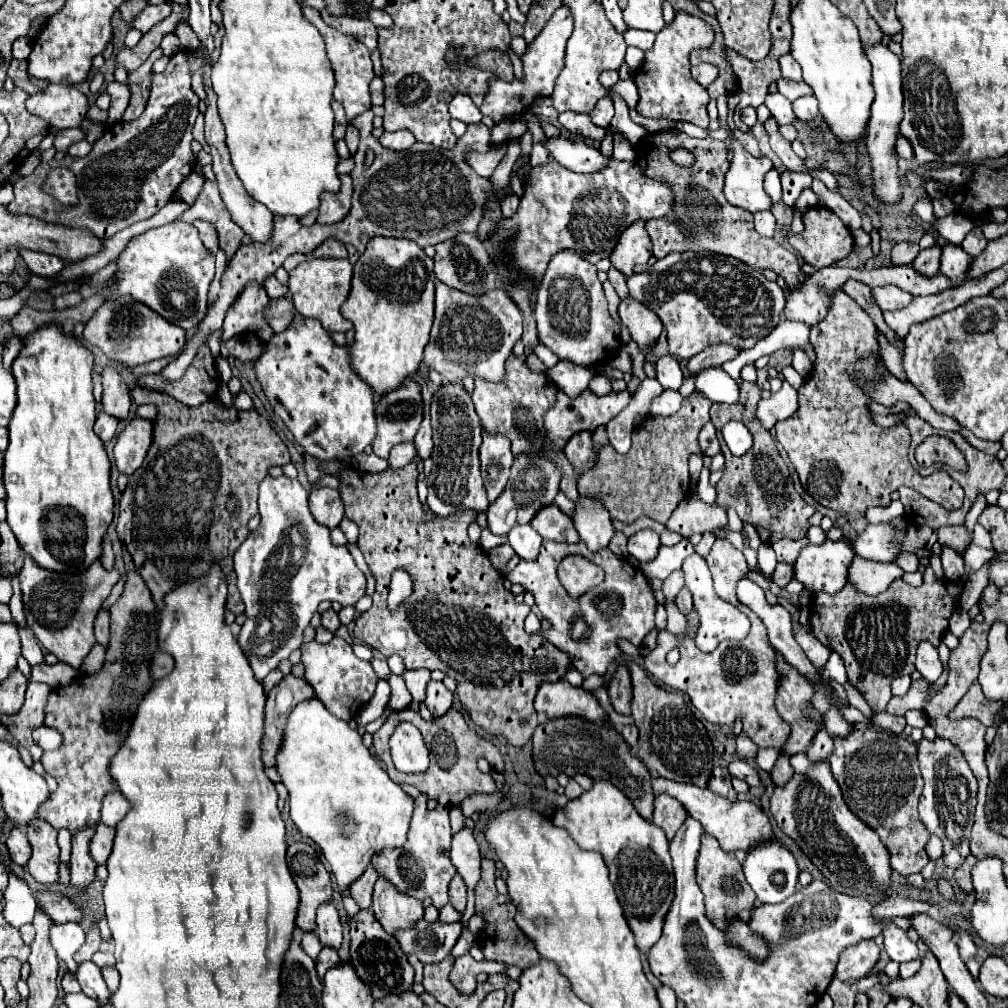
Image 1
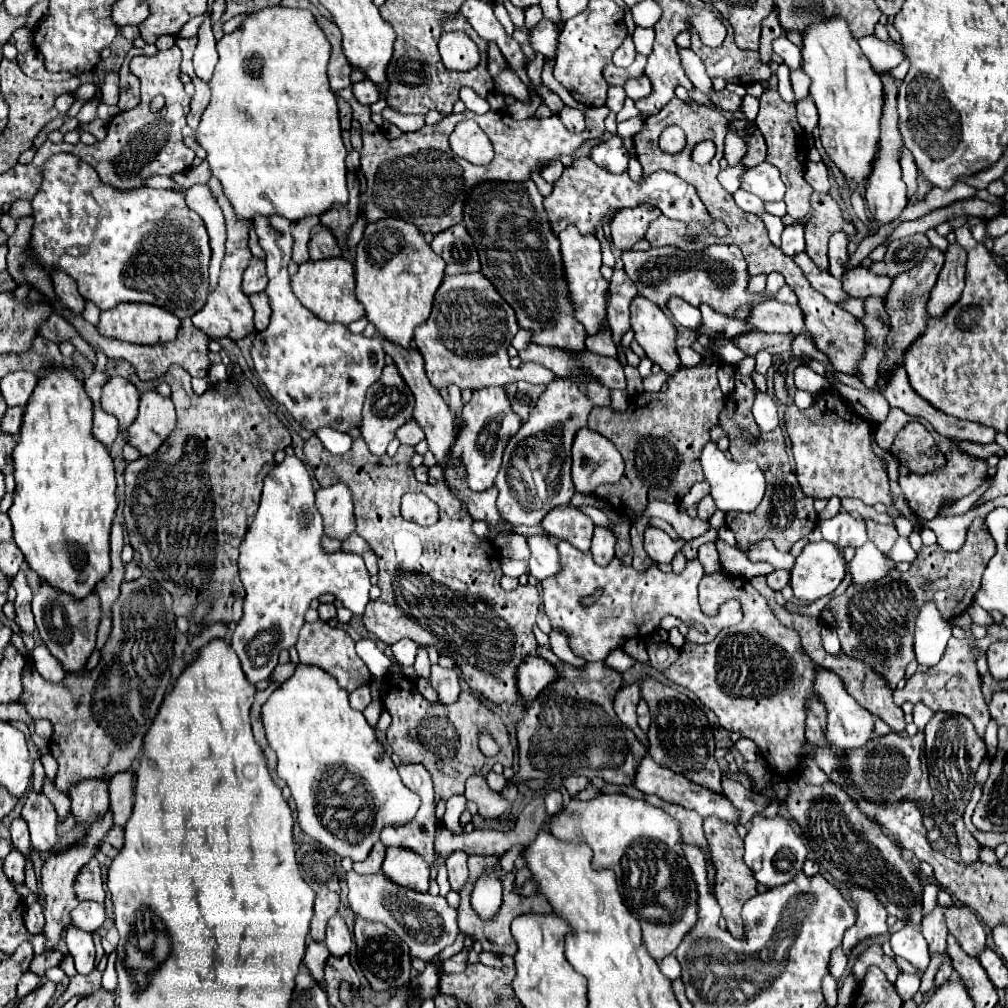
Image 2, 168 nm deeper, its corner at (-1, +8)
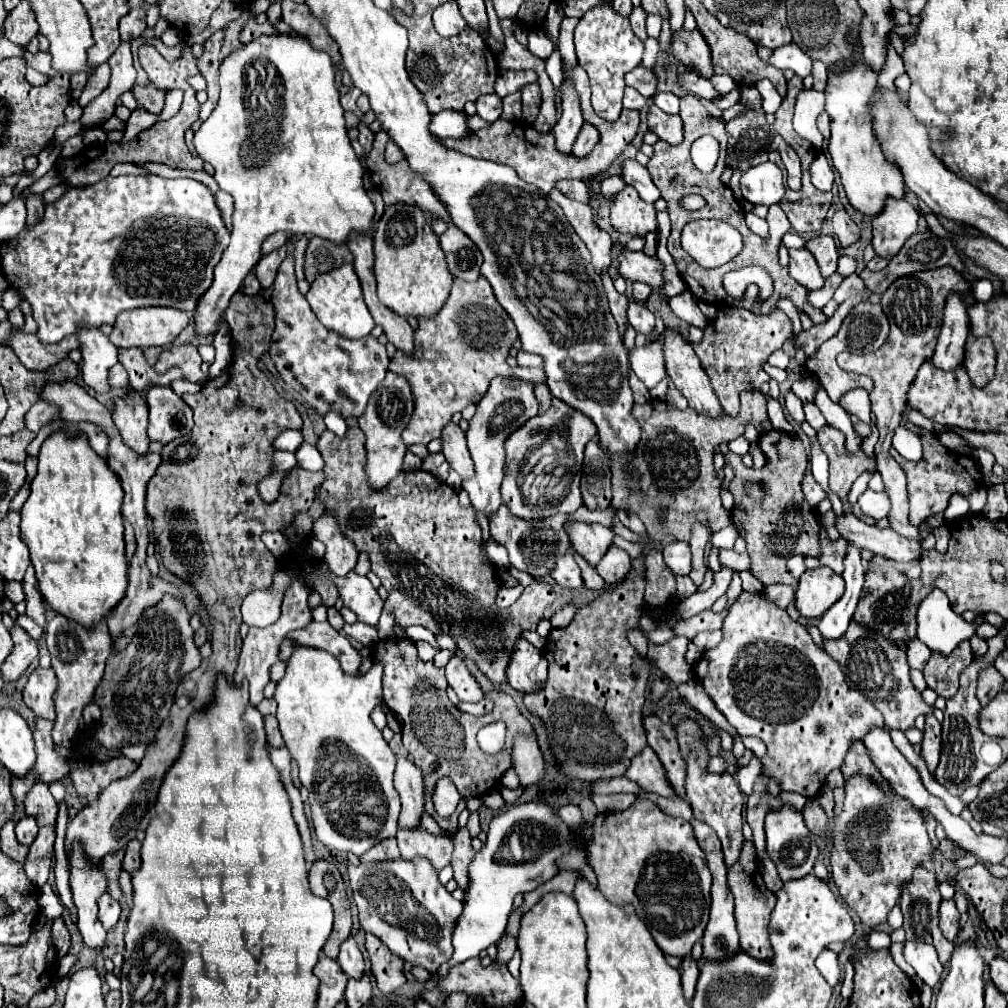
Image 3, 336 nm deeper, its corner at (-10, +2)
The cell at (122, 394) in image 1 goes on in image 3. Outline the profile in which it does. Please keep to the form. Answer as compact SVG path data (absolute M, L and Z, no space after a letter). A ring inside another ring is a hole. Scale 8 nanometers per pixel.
M132 393L130 397L124 395L122 399L116 399L112 419L120 429L124 443L138 455L146 455L150 443L146 435L148 405L140 397L140 393Z

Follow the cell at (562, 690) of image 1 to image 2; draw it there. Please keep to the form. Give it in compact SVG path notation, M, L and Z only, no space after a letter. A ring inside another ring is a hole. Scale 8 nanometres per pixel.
M541 657L527 659L521 663L521 671L517 671L517 687L521 689L521 695L527 703L537 699L537 695L557 679L557 667Z

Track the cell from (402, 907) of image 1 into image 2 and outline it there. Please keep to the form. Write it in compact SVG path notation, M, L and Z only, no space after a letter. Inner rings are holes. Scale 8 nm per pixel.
M399 847L387 849L381 869L391 883L419 893L427 893L429 867L425 867L425 863L421 863L421 859L413 855L413 851L401 851Z

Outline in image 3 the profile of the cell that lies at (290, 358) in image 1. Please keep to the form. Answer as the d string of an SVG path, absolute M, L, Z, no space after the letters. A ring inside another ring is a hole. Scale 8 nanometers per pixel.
M296 237L290 241L290 253L278 269L270 295L276 309L276 329L272 333L270 357L282 379L292 385L318 413L324 415L326 411L338 411L344 419L360 417L366 409L368 397L382 383L388 371L390 359L386 355L386 347L372 335L360 339L342 337L318 321L306 297L296 287L292 261L294 243Z

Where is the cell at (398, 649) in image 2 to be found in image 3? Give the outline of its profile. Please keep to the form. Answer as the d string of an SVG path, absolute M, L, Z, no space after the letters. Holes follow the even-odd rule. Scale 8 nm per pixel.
M416 641L416 647L418 647L418 657L422 661L432 661L434 655L436 655L436 649L428 643L428 641Z

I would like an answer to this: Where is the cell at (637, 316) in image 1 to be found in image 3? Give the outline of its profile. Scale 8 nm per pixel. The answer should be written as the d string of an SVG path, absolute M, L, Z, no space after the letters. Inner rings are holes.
M666 329L664 337L666 337L666 349L664 349L666 371L676 389L688 399L688 405L694 411L704 413L708 417L720 417L724 409L694 349L674 329Z

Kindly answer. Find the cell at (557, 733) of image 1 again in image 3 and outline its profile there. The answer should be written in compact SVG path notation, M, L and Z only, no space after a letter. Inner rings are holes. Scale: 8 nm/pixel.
M642 559L632 561L632 571L626 581L592 601L590 605L578 609L572 623L564 629L552 629L546 637L542 655L548 661L548 679L542 689L534 693L524 693L524 705L536 717L544 719L548 739L564 775L578 777L586 781L622 777L630 767L630 757L646 747L646 733L642 727L642 705L644 691L648 685L648 675L652 661L638 655L638 651L628 643L626 629L638 627L640 607L644 603L644 563Z

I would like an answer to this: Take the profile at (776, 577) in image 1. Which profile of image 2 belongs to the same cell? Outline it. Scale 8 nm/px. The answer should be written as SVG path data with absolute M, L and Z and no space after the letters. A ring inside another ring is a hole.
M775 569L775 571L771 571L771 573L767 575L767 583L769 583L769 587L775 589L775 591L783 589L783 587L789 583L789 579L791 579L791 575L789 575L789 571L785 571L785 569Z

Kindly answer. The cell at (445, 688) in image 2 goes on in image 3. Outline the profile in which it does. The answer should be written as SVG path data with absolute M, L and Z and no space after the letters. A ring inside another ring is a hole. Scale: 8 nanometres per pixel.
M454 655L448 661L448 665L446 665L446 677L448 677L448 685L456 691L456 695L458 695L460 701L478 703L484 697L482 687L478 685L478 681L474 679L474 675L466 667L466 661L460 655Z

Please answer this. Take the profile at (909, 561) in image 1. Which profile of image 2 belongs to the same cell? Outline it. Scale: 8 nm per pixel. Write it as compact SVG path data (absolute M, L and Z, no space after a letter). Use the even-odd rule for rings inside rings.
M867 521L867 531L869 531L869 539L883 553L889 553L893 549L895 541L899 539L897 529L891 527L891 525L879 525L879 523L873 523L873 521Z

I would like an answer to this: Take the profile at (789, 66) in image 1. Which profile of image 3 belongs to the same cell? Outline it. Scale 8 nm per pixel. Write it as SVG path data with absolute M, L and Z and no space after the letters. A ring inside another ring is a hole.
M790 43L790 45L782 45L778 49L772 51L768 63L780 71L794 71L798 77L806 77L812 71L812 61L810 57L806 57L806 53L802 53L802 49L798 49L798 45Z

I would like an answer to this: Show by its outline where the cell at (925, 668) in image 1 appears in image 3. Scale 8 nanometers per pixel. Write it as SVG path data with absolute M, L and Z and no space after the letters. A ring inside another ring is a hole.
M934 589L918 603L916 621L918 639L932 651L948 655L960 641L970 639L986 619L978 615L976 623L964 621L950 609L948 597L940 589Z

